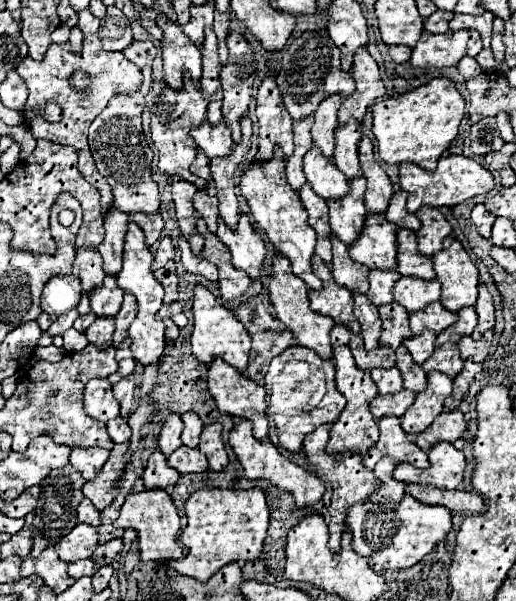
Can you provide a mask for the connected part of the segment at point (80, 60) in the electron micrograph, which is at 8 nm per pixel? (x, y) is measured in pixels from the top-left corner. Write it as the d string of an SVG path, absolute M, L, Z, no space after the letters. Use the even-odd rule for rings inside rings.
M92 34L92 36L84 38L84 48L82 48L80 56L72 54L70 44L50 44L44 60L32 60L30 56L26 56L26 60L22 60L22 64L16 66L16 72L24 78L28 92L30 92L24 108L30 108L30 112L38 112L38 108L44 108L44 102L56 102L62 108L60 122L46 122L46 120L42 120L42 116L34 116L34 120L30 120L30 132L34 130L36 140L48 138L56 144L76 148L80 174L92 186L96 186L100 190L102 212L106 212L106 208L112 204L112 192L110 192L110 184L106 182L106 178L98 174L94 158L90 156L88 128L90 128L92 120L102 112L102 108L106 108L110 98L120 96L120 94L132 96L134 92L138 92L140 82L142 82L142 70L134 62L130 62L122 52L106 52L102 48L98 36ZM76 70L82 70L90 76L88 92L74 92L74 88L70 88L70 76L74 76Z

